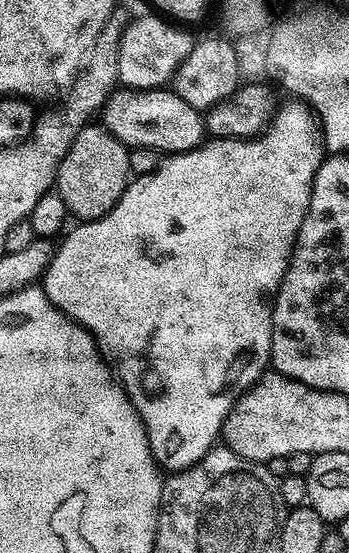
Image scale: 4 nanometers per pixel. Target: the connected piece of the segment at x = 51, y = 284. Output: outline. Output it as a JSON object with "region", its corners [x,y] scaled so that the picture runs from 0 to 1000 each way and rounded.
{"region":[[[848,177],[822,183],[825,188],[802,186],[791,193],[777,222],[716,253],[593,250],[553,271],[507,275],[458,288],[450,302],[427,315],[387,318],[358,351],[347,351],[335,373],[324,373],[307,391],[218,403],[218,412],[206,410],[178,429],[181,443],[155,450],[140,481],[117,501],[117,519],[140,546],[152,546],[152,553],[163,553],[201,579],[218,579],[269,608],[298,651],[324,667],[364,718],[398,745],[438,828],[456,837],[458,848],[481,855],[527,854],[562,839],[602,810],[619,808],[662,736],[736,685],[728,644],[745,644],[754,655],[777,649],[777,552],[788,548],[799,514],[834,470],[834,454],[845,450],[862,401],[874,401],[903,316],[931,288],[926,235],[894,193]]]}

